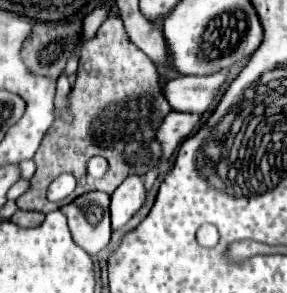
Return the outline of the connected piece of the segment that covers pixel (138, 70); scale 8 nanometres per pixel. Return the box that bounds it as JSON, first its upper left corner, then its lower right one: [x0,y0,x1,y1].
[16,17,170,213]

